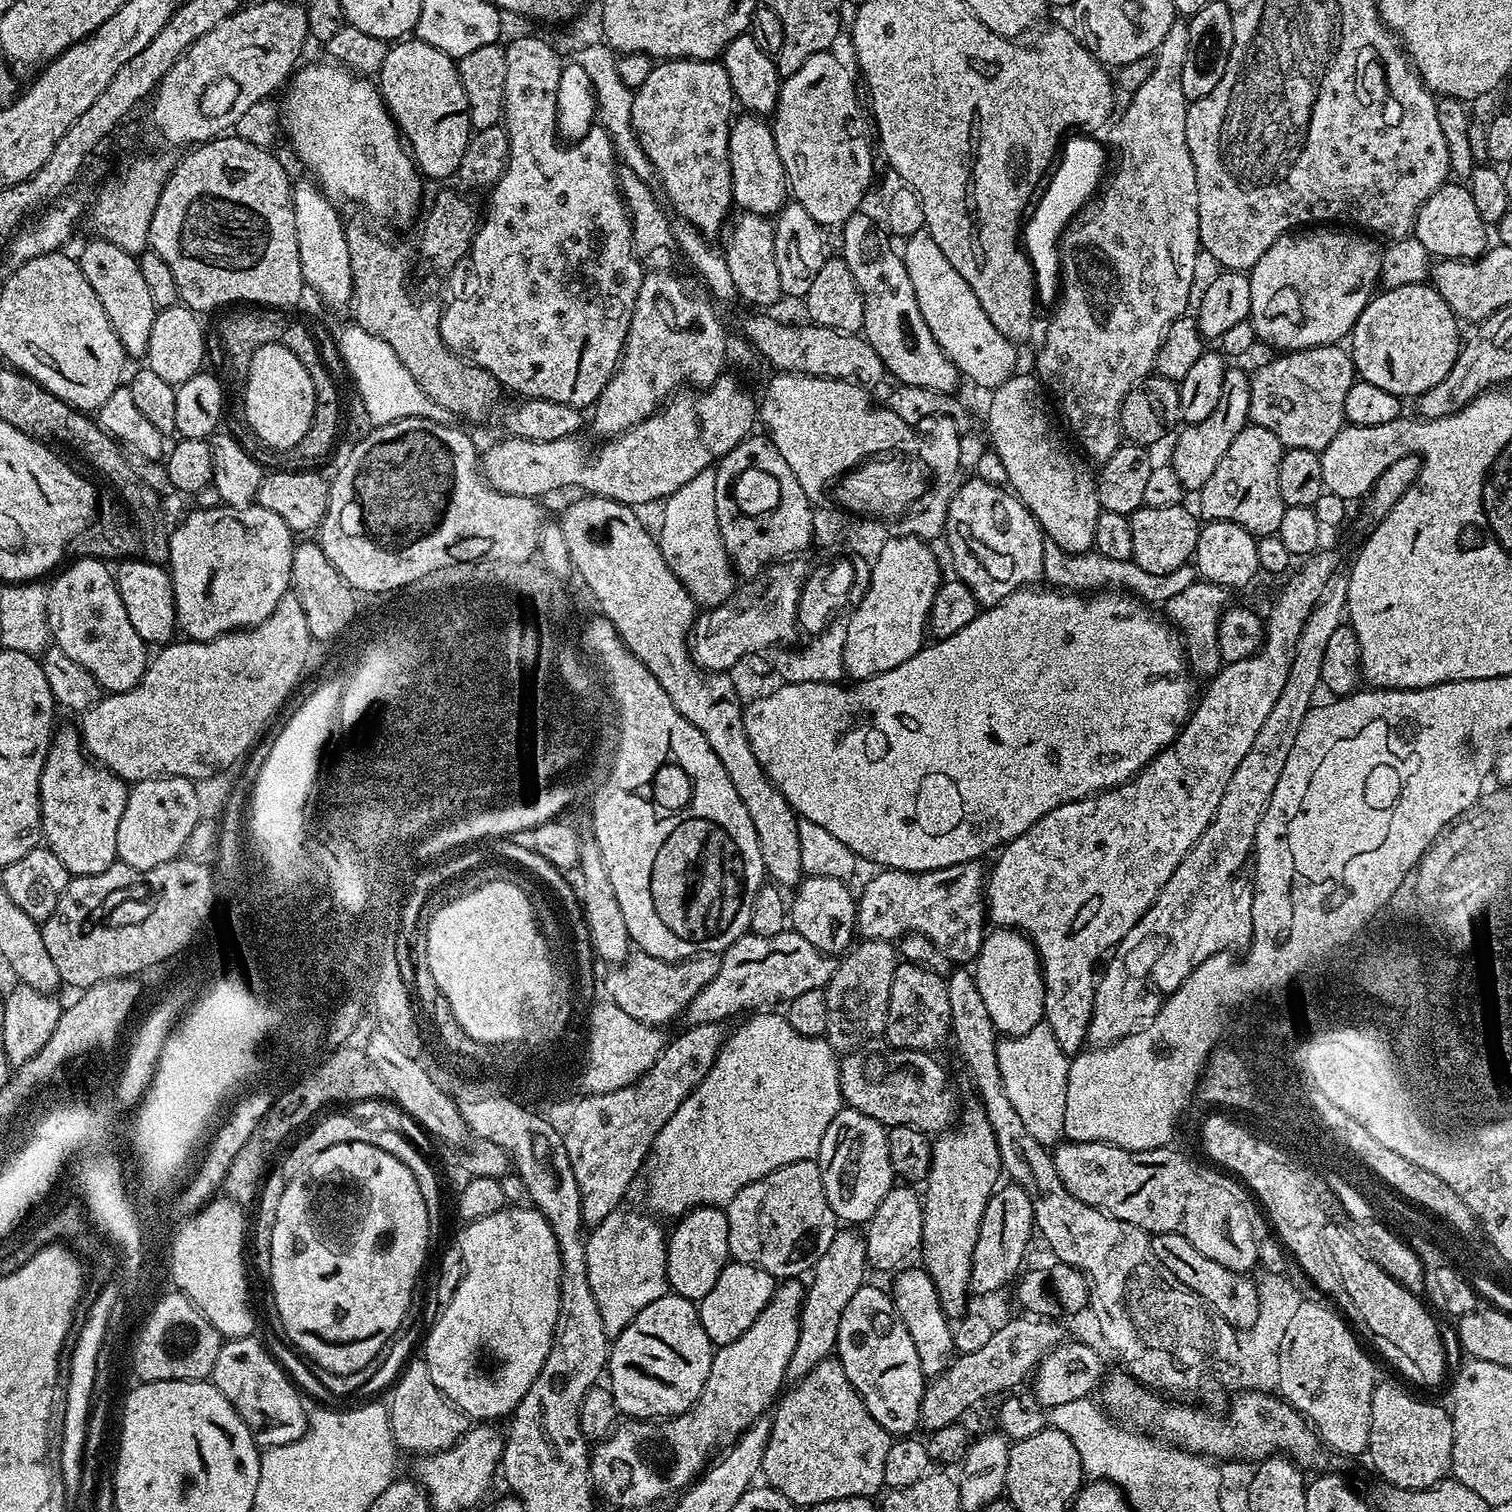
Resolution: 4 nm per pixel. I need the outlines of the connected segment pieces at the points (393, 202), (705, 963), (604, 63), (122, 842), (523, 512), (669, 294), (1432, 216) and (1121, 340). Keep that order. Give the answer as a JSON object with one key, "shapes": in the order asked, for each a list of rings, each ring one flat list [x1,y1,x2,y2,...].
{"shapes":[[[335,62,327,63,305,63,291,77,283,93,284,101,278,104,283,135,288,135,293,154,304,163,308,171,305,173,320,185,329,200,389,208,394,223,410,223,420,208,422,177,402,143,379,87]],[[639,950,633,951,621,964,615,965,611,969,612,972,608,977,603,977,602,984,608,987,607,999,618,1005,622,1010,626,1010,626,1014,630,1014,630,1018,634,1018,643,1024,651,1024,653,1026,663,1025,663,1020,668,1020,671,1016,683,1017,688,1010,688,1003,698,994,698,990,702,990,710,982,710,978,714,978,714,974,718,974,718,966,720,965,720,956,715,952,702,952,698,956,691,956,689,960,659,960,650,954]],[[603,42,597,44,594,50,581,52,578,56,579,62,584,65,590,76,590,82,593,84,599,123,611,138,612,147,616,149,619,163,634,174,638,174,638,178,652,182,656,180,656,171,650,162,650,158,646,158,632,125,632,97,634,92,633,89,626,86,626,82,622,82,622,78,618,78,616,58,617,53,613,52]],[[155,776,149,780,135,781,128,790,122,822,118,822,116,854,119,863,145,872,177,859,185,851,187,839,200,820,195,783,185,776]],[[404,417,400,421,392,421,373,427,371,434,357,444,351,445,352,453,347,459,346,466,335,470,328,485,328,509,324,521,318,529,318,543,326,554,326,558,342,574,342,578,357,593,363,592,392,592,395,588,405,588,417,581,418,578,440,571,448,563,470,562,471,560,501,559,507,562,525,563,532,556,537,555,542,533,542,519,540,508,535,499,530,496,511,496,505,492,493,492,482,479,478,469,482,464,482,456,476,453,476,444,463,432,452,424,439,424,422,417]],[[656,264,653,268,649,267,644,274,644,281,638,290,638,302,634,302,634,314,630,320,630,330,626,334,626,342,624,343,624,352,620,355,620,364,616,367,615,374,610,378,610,382,606,382,606,386,602,390,602,394,594,407,591,409,592,428,598,435,604,436,600,438,615,438,621,436,623,432,629,432,631,428,637,428,644,420,650,418,656,412,660,411,662,405,680,388,683,384,693,384,691,387,696,390,706,390,715,382,719,380,722,373,725,371,724,364,728,360,726,352,727,335,726,330,720,325,720,320,716,317,716,312,712,309,713,301,707,295,699,296,696,292,691,292,690,289,684,285,684,280,680,276,676,276,671,266,668,264]],[[1445,182,1442,187,1418,210,1414,238,1426,246,1429,257,1446,260,1475,260,1484,255,1489,247,1489,225,1482,222,1478,210,1474,206,1474,198,1470,198,1467,183,1452,184]],[[1184,18,1173,20,1170,30,1166,30,1166,38,1162,38,1160,47,1154,53,1156,57,1154,74,1150,74,1150,78,1146,78,1146,82,1142,82,1142,86,1138,86,1138,90,1131,93,1129,100,1132,101,1125,106,1124,113,1120,117,1119,115,1115,117,1116,125,1114,120,1111,127,1107,129,1111,164,1106,179,1100,184,1095,195,1066,225,1059,242,1059,299,1051,309,1052,317,1044,328,1044,341,1041,342,1040,353,1036,356,1034,372,1045,389,1051,395,1052,392,1056,395,1056,400,1060,403,1060,412,1064,415,1069,430,1076,435,1083,455,1092,462,1108,460,1110,454,1114,454,1114,450,1120,447,1122,443,1120,407,1124,404,1126,394,1130,394,1130,390,1145,379,1143,376,1148,371,1156,368,1156,359,1160,348,1164,345,1164,337,1167,336,1168,329,1176,319,1189,311,1188,299,1192,296,1192,283,1196,280,1196,255,1201,255,1202,252,1198,230,1198,182,1194,174,1194,158,1190,158,1190,146,1186,146,1186,114,1190,102,1182,94,1182,62,1186,62,1186,49,1189,46,1188,20]]]}

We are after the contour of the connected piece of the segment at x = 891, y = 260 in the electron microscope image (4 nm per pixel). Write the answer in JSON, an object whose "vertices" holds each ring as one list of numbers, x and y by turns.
{"vertices":[[861,210,854,213,839,229,840,248,844,251,841,252,842,259,846,266,850,266,850,274,862,294,864,303,862,335,870,342,870,346,874,346,878,358,882,358,885,373,889,377,893,376,896,382,922,386,935,392,955,393,956,383,961,383,962,380,961,374,954,362,950,362,948,355,938,346,938,342,934,342,934,334,930,334,930,326,926,326,926,318,922,318,922,310,918,310,918,298,914,298,914,286,910,282,910,274,906,274,904,257,897,249,896,252,892,249,893,241,889,233,879,223,876,225,866,212]]}

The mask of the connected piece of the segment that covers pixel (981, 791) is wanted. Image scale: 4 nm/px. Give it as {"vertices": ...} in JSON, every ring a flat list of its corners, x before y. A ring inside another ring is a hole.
{"vertices":[[1029,586,1021,588,1020,591,1007,596,1002,603,985,607,966,627,958,630,958,634,950,634,944,640,936,640,929,643,921,648,918,654,914,654,914,658,902,662,902,666,877,676,871,676,868,680,853,683,851,685,853,688,843,688,845,685,840,682,835,684,827,684,826,682,781,683,780,688,768,697,751,701,744,708,744,729,748,735,748,741,758,758,758,762,764,768,764,773,772,780,775,788,784,795,786,802,790,802,790,806,796,811,797,817,808,820,814,826,822,826,822,830,827,830,829,834,834,834,834,838,838,838,838,842,842,842,842,846,846,846,858,858,864,859,865,856,866,859,880,864,876,866,883,866,885,869,897,868,903,872,938,870,946,866,965,864,971,860,979,861,984,858,980,856,986,855,987,852,993,851,992,853,995,853,1003,848,1004,845,1009,844,1014,838,1026,834,1026,830,1030,830,1034,826,1034,822,1038,822,1046,814,1050,814,1050,810,1054,810,1071,800,1081,800,1087,796,1095,796,1098,792,1105,792,1107,788,1116,788,1119,784,1133,780,1159,752,1164,748,1170,747,1176,741,1177,734,1180,733,1180,729,1183,728,1189,716,1191,716,1194,707,1194,695,1192,696,1193,677,1190,675,1186,659,1186,648,1182,643,1181,637,1174,631,1173,625,1163,615,1160,615,1161,617,1155,616,1151,612,1153,609,1145,601,1131,594,1125,594,1120,590,1100,590,1095,594,1069,594,1064,590,1049,590,1047,587,1044,587,1045,589,1040,587]]}

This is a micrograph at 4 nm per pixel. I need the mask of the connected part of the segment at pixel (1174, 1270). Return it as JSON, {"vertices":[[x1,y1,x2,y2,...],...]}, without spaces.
{"vertices":[[1181,1232,1155,1233,1152,1236,1152,1249,1154,1254,1158,1254,1158,1262,1162,1262,1162,1266,1166,1266,1166,1270,1170,1270,1170,1274,1174,1274,1174,1278,1178,1278,1178,1282,1190,1286,1190,1290,1194,1290,1194,1294,1201,1296,1215,1312,1222,1314,1222,1318,1226,1318,1226,1322,1230,1322,1233,1328,1247,1330,1258,1321,1257,1281,1251,1275,1226,1270,1226,1266,1218,1266,1218,1262,1214,1262,1214,1258,1206,1258,1206,1254,1194,1250,1194,1246,1190,1246,1190,1242,1186,1242,1186,1238]]}

